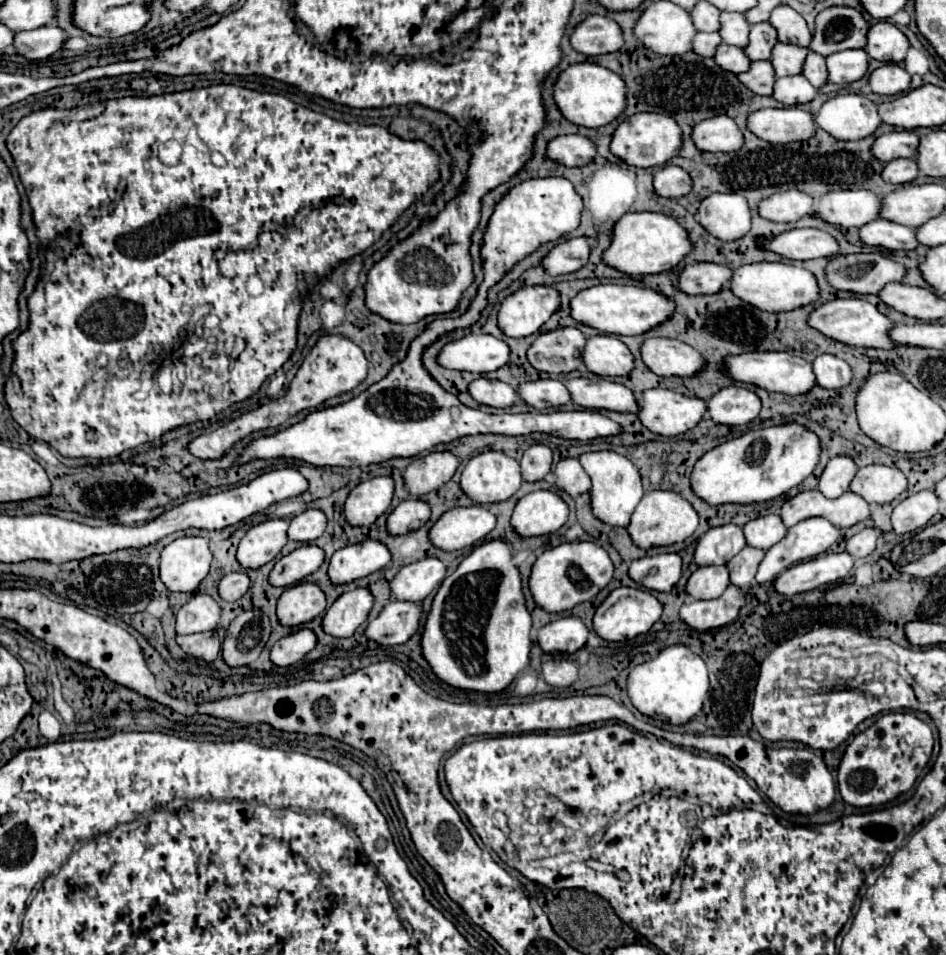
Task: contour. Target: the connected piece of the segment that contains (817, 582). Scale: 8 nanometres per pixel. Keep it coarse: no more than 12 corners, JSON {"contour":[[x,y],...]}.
{"contour":[[848,552],[816,556],[774,580],[784,596],[846,578]]}

